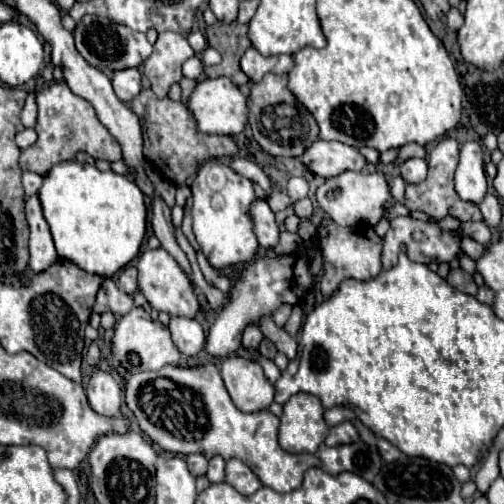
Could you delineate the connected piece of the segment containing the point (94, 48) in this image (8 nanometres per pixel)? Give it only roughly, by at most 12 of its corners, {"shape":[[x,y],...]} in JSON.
{"shape":[[84,15],[78,53],[102,73],[140,67],[146,35],[108,17]]}

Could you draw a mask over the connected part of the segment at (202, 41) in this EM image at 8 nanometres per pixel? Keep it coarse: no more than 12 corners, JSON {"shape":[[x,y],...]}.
{"shape":[[198,29],[188,33],[188,43],[196,53],[206,49],[206,37]]}

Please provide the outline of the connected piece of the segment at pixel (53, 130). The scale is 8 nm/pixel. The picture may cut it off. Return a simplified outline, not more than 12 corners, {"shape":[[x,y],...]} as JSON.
{"shape":[[66,81],[38,91],[38,141],[20,167],[44,175],[86,151],[110,163],[118,141]]}

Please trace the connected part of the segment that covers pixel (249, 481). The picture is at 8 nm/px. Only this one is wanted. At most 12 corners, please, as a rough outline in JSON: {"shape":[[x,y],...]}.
{"shape":[[240,459],[226,461],[226,483],[242,495],[262,487]]}

